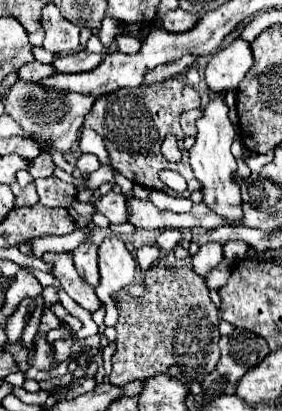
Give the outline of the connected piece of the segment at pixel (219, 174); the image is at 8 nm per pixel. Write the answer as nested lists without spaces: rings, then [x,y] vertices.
[[[219,92],[215,98],[203,108],[203,116],[195,122],[197,136],[195,136],[195,146],[189,150],[191,166],[195,176],[203,184],[203,202],[217,214],[229,218],[229,220],[239,220],[241,218],[241,196],[239,196],[239,186],[233,182],[233,172],[237,170],[235,158],[231,154],[231,144],[237,138],[237,128],[227,116],[229,108],[225,104],[225,94]]]

